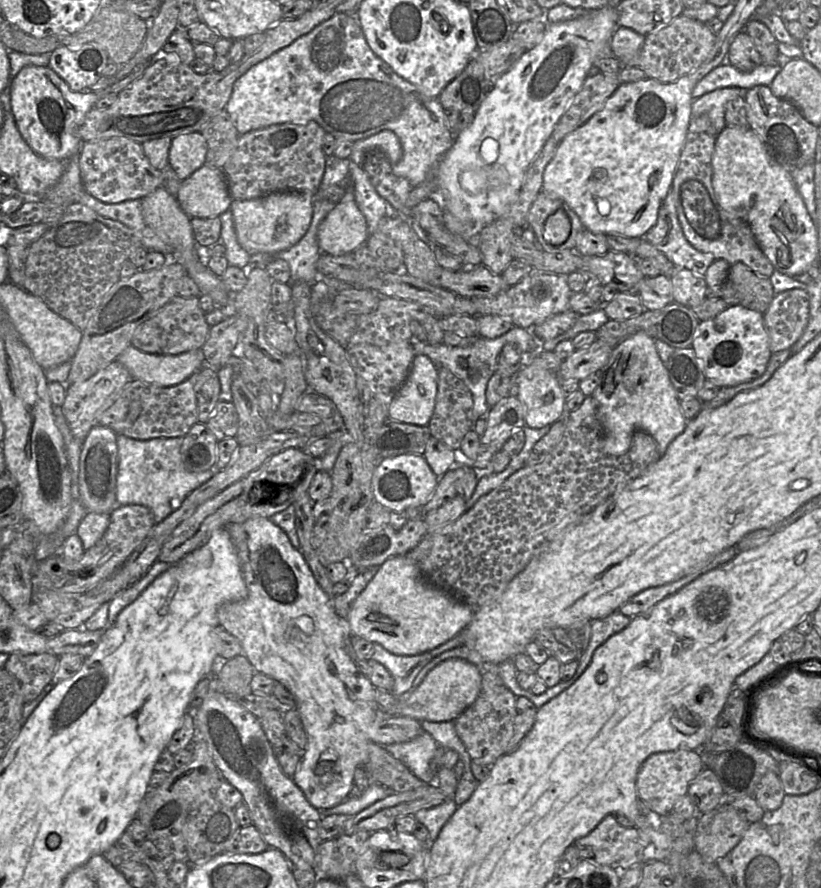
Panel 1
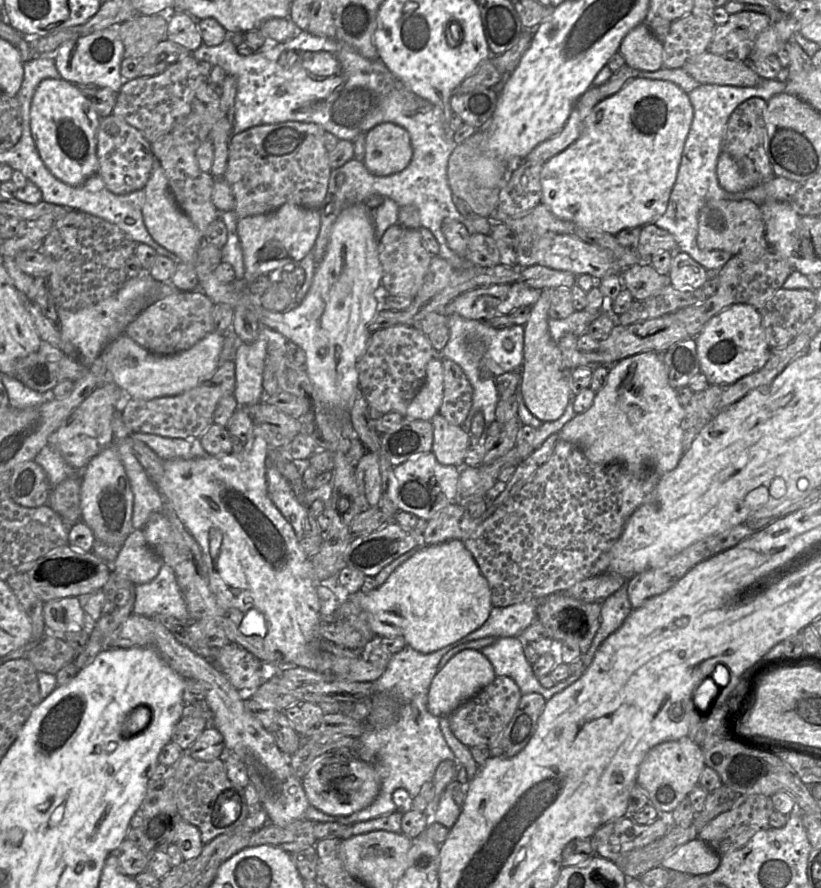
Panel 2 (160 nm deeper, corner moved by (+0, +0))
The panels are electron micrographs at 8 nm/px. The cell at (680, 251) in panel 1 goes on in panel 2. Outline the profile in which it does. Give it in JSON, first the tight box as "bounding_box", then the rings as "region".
{"bounding_box":[650,79,803,270],"region":[[[764,79],[755,87],[700,84],[688,93],[694,116],[684,144],[676,181],[665,213],[650,224],[672,234],[677,243],[677,251],[688,254],[706,270],[720,270],[732,258],[728,252],[722,250],[703,251],[697,245],[698,215],[706,201],[711,199],[732,201],[746,199],[758,206],[766,202],[789,202],[803,184],[783,177],[775,177],[769,182],[742,192],[729,193],[721,188],[717,178],[717,162],[722,152],[722,142],[732,112],[749,98],[759,97],[768,101],[774,95],[784,93],[784,90],[784,82],[776,79]]]}

